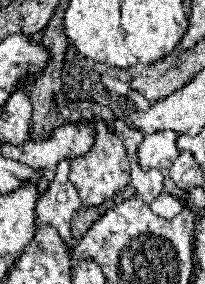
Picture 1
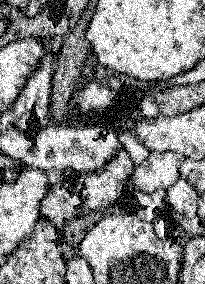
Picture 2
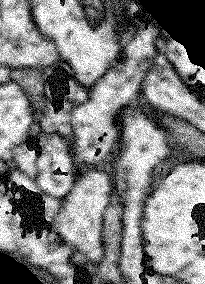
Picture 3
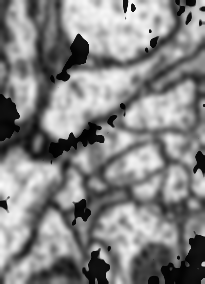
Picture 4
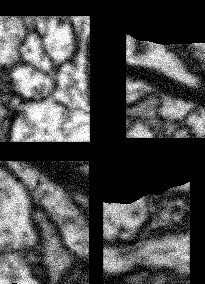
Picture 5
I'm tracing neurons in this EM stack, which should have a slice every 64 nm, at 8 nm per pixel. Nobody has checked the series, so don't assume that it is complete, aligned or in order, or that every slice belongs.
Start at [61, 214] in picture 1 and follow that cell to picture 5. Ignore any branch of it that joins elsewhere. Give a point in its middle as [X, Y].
[171, 105]

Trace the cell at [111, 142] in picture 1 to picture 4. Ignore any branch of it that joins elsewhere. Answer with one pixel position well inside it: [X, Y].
[95, 183]

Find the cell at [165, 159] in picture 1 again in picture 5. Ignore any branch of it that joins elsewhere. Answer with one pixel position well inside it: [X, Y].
[50, 20]

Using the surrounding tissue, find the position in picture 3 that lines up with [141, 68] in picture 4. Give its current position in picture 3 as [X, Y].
[134, 212]

